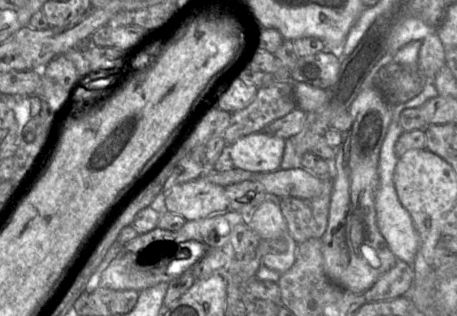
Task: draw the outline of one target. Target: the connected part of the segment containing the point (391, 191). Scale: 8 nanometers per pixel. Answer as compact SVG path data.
M427 80L427 82L423 86L422 91L417 96L406 102L392 105L393 119L388 128L379 154L379 186L375 194L377 225L389 248L394 253L395 257L398 260L402 260L406 263L411 264L412 266L420 244L420 238L414 227L409 212L403 207L403 205L399 201L393 180L394 170L399 159L395 152L395 144L400 135L404 132L398 121L399 115L404 109L420 108L426 101L437 96L439 95L432 81Z

